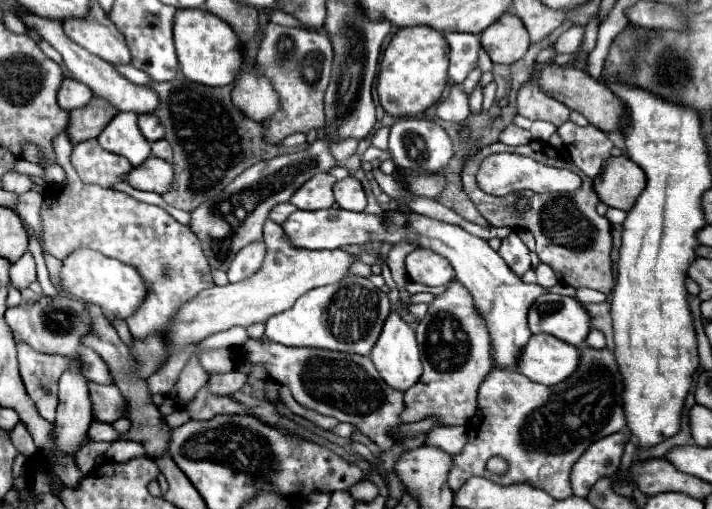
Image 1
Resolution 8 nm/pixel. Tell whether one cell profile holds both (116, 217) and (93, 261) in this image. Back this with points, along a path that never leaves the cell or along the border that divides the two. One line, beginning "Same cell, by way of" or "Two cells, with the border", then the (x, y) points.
Two cells, with the border (60, 262), (79, 248), (90, 248), (91, 250), (101, 252), (106, 257), (117, 259), (119, 262), (135, 268)

